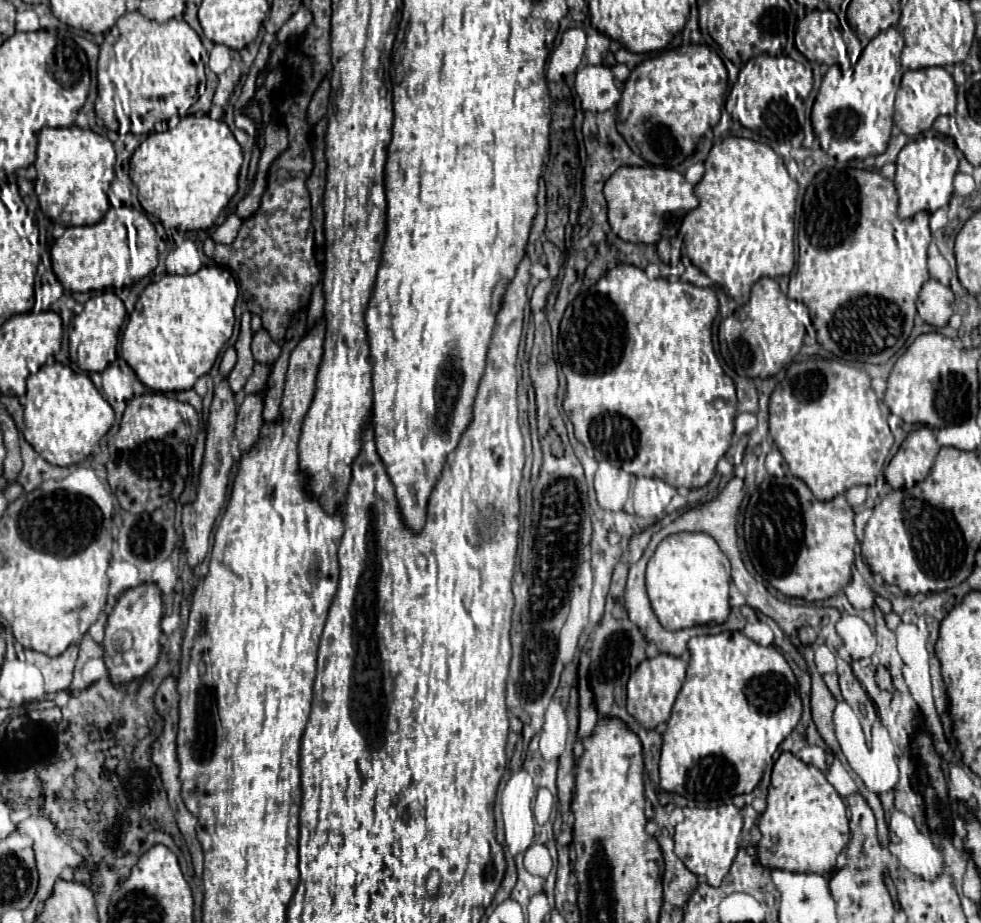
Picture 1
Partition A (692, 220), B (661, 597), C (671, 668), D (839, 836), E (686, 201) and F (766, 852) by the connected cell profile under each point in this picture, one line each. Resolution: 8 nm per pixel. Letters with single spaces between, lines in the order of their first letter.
A
B
C
D F
E

